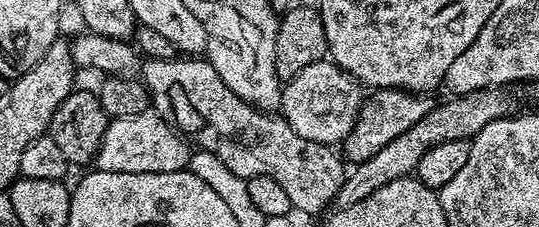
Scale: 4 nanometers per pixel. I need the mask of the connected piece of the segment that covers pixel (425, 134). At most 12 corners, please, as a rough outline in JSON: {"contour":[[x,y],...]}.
{"contour":[[474,90],[345,173],[334,200],[350,208],[407,178],[430,148],[472,139],[505,117],[508,90]]}

